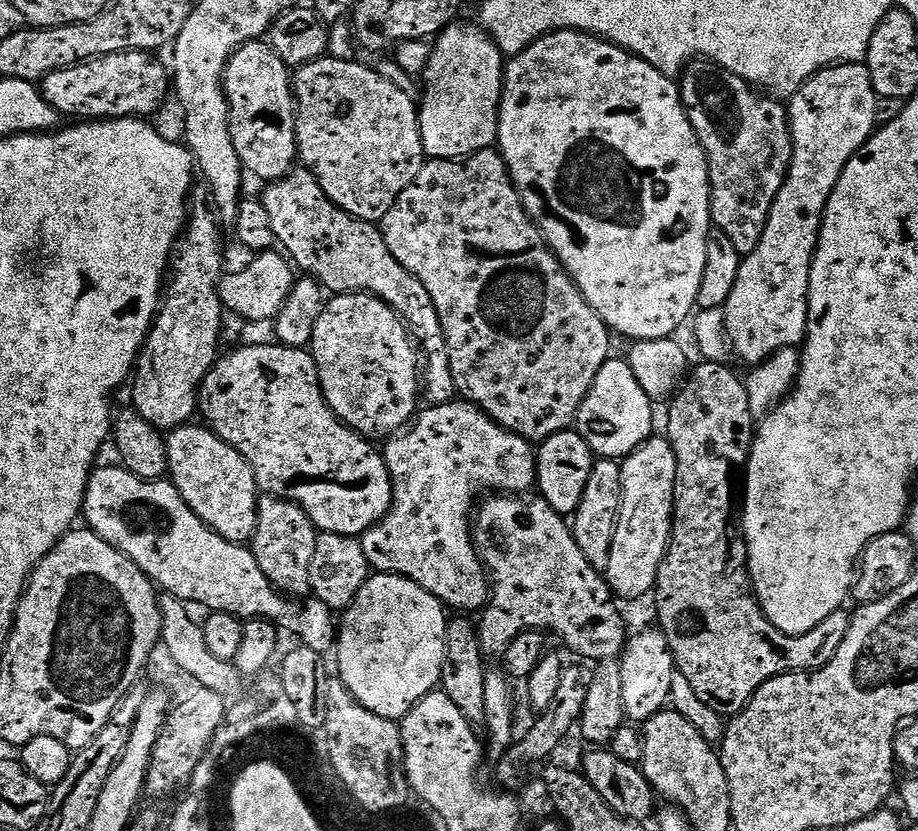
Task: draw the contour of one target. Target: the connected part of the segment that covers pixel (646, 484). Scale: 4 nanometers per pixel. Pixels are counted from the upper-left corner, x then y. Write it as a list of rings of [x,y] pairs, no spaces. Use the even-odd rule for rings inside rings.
[[[653,435],[623,457],[620,473],[624,497],[620,503],[620,521],[616,524],[614,542],[610,546],[606,579],[608,587],[621,601],[640,600],[655,589],[656,575],[668,549],[668,540],[672,537],[678,462],[671,442],[663,435]]]

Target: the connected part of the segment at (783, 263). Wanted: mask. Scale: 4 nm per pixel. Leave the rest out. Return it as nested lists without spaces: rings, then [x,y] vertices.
[[[867,63],[858,64],[833,64],[831,68],[823,68],[820,72],[815,72],[808,81],[797,90],[796,95],[791,97],[790,103],[787,105],[788,125],[792,128],[792,165],[788,167],[788,177],[784,180],[782,190],[778,190],[778,198],[774,198],[774,206],[768,215],[768,221],[764,227],[762,238],[758,242],[758,246],[749,256],[743,257],[740,261],[740,269],[738,270],[738,282],[734,282],[734,290],[730,290],[730,298],[722,309],[724,313],[724,330],[726,333],[727,343],[730,345],[734,356],[740,360],[745,360],[748,366],[761,364],[766,358],[770,358],[780,348],[796,348],[803,345],[808,335],[808,287],[810,286],[810,270],[812,269],[812,256],[816,253],[820,242],[820,223],[824,221],[824,211],[828,205],[830,194],[834,190],[834,186],[838,182],[838,178],[842,174],[842,170],[846,166],[846,162],[850,162],[850,158],[854,158],[854,154],[863,144],[871,138],[873,132],[878,127],[876,121],[876,103],[878,97],[874,86],[870,82],[870,74],[868,73]]]

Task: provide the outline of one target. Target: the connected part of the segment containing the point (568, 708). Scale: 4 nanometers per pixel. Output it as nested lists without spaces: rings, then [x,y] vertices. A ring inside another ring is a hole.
[[[565,667],[560,673],[560,681],[558,682],[558,690],[554,693],[554,702],[545,712],[539,713],[535,718],[536,721],[532,724],[532,729],[525,734],[524,737],[517,739],[512,747],[505,752],[495,765],[496,780],[508,790],[516,790],[520,784],[520,771],[523,768],[528,768],[531,764],[543,765],[544,759],[547,756],[552,756],[560,748],[560,743],[567,738],[568,735],[573,735],[574,729],[580,723],[580,715],[582,714],[582,706],[586,702],[586,690],[588,682],[586,672],[580,668]],[[508,787],[508,788],[507,788]]]

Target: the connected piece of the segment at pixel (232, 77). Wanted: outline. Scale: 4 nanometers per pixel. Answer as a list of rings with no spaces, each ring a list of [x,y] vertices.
[[[271,43],[243,44],[228,59],[228,67],[224,69],[224,92],[228,95],[234,150],[238,150],[238,158],[245,169],[263,182],[280,180],[293,171],[298,160],[294,76],[282,58],[278,58]]]

